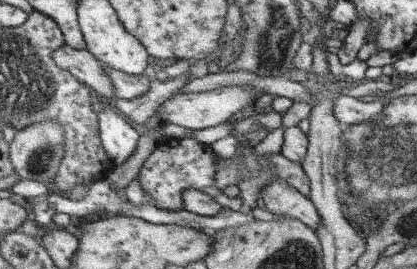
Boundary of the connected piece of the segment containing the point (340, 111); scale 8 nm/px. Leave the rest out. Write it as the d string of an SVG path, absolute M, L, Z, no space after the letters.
M338 95L334 99L334 117L338 119L343 127L367 122L370 120L377 120L385 108L382 101L355 100L356 98L347 95Z

